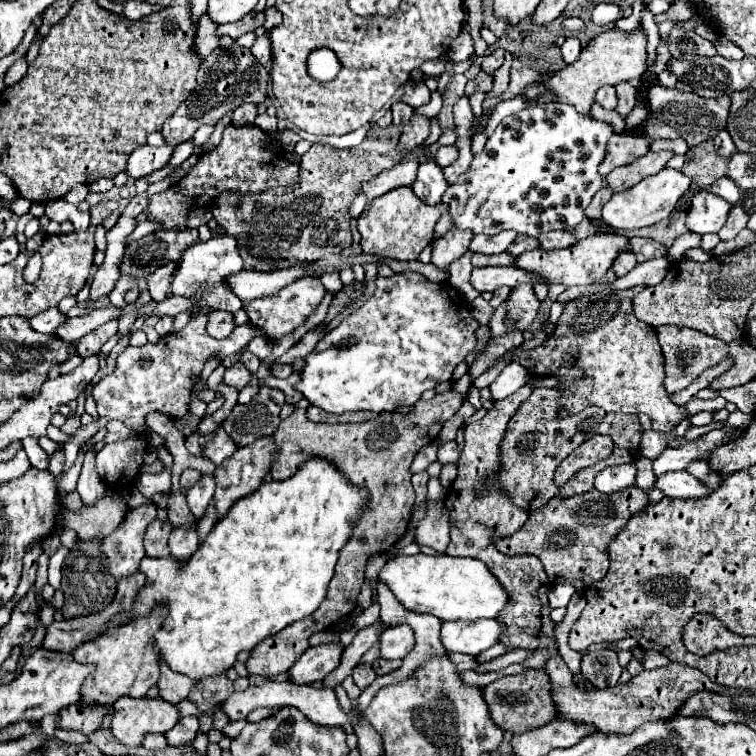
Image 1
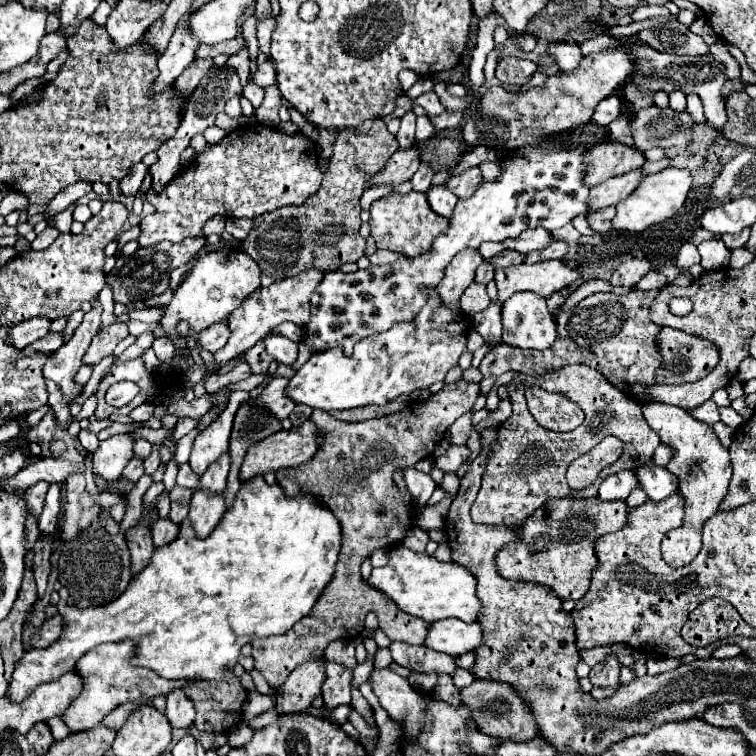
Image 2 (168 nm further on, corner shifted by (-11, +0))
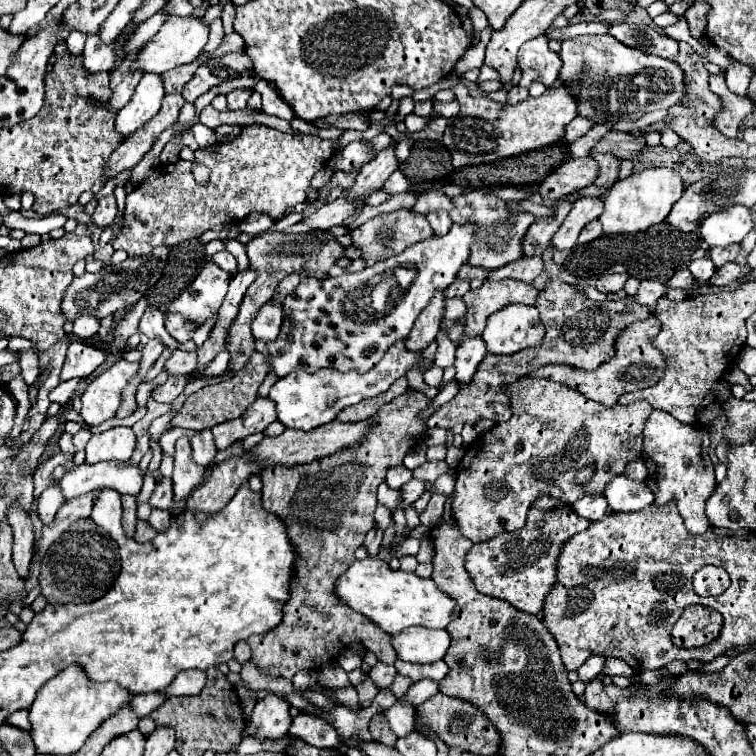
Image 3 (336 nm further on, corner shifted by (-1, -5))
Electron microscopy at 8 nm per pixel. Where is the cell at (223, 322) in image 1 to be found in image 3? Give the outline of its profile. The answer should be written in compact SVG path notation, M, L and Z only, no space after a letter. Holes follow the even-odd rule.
M174 351L166 359L166 369L168 375L180 375L180 373L192 373L198 363L198 353L196 351Z

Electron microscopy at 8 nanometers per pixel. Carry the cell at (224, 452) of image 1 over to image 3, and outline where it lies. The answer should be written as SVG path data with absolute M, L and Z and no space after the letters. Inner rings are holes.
M180 437L176 441L176 455L174 455L174 473L172 473L172 481L174 481L174 499L186 499L190 495L190 491L194 491L194 487L198 483L202 483L206 475L204 467L198 467L192 459L192 447L190 447L190 439L188 437Z

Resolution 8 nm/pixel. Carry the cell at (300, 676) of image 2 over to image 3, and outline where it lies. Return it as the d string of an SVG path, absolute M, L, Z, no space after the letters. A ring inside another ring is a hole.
M270 693L266 699L260 699L254 707L250 733L256 737L282 739L292 725L290 703L276 693Z

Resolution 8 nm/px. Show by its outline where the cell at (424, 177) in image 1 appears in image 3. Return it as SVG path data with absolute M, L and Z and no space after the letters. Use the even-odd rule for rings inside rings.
M432 211L426 215L426 219L430 221L434 235L446 235L446 231L450 231L450 227L452 227L452 219L446 211Z

